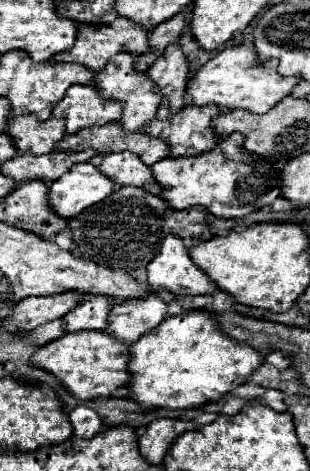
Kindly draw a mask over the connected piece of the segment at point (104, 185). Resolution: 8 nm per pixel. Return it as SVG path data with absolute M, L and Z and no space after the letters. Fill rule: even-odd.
M91 162L73 164L71 170L49 186L49 204L63 218L75 218L85 208L105 200L115 190L115 182Z

